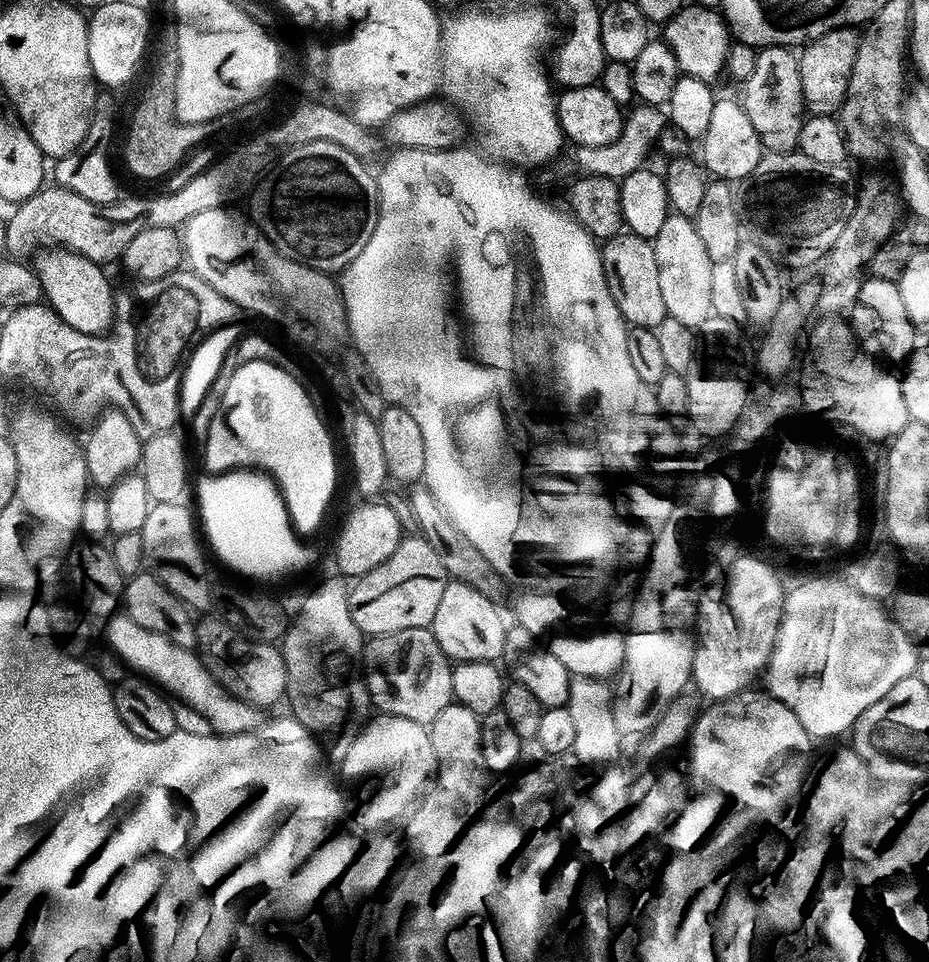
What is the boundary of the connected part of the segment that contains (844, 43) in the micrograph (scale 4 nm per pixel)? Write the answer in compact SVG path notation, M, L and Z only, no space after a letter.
M855 27L835 28L817 40L803 45L799 53L800 77L804 94L804 107L813 116L832 116L839 113L841 104L848 97L850 74L858 54L861 33Z

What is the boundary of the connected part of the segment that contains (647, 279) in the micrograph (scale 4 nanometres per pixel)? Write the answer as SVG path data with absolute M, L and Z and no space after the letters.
M617 234L605 239L599 253L603 264L605 282L618 310L629 325L655 329L668 315L662 302L662 290L658 286L656 255L652 244L643 236Z

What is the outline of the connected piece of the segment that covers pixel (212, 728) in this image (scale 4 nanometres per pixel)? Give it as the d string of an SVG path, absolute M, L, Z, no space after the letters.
M115 614L106 620L108 625L107 647L115 652L129 669L159 686L173 701L185 704L192 712L177 711L176 723L186 732L203 732L229 736L251 732L261 723L261 713L253 704L232 695L215 676L209 665L203 664L192 648L183 648L170 642L154 630L142 630L127 614Z

